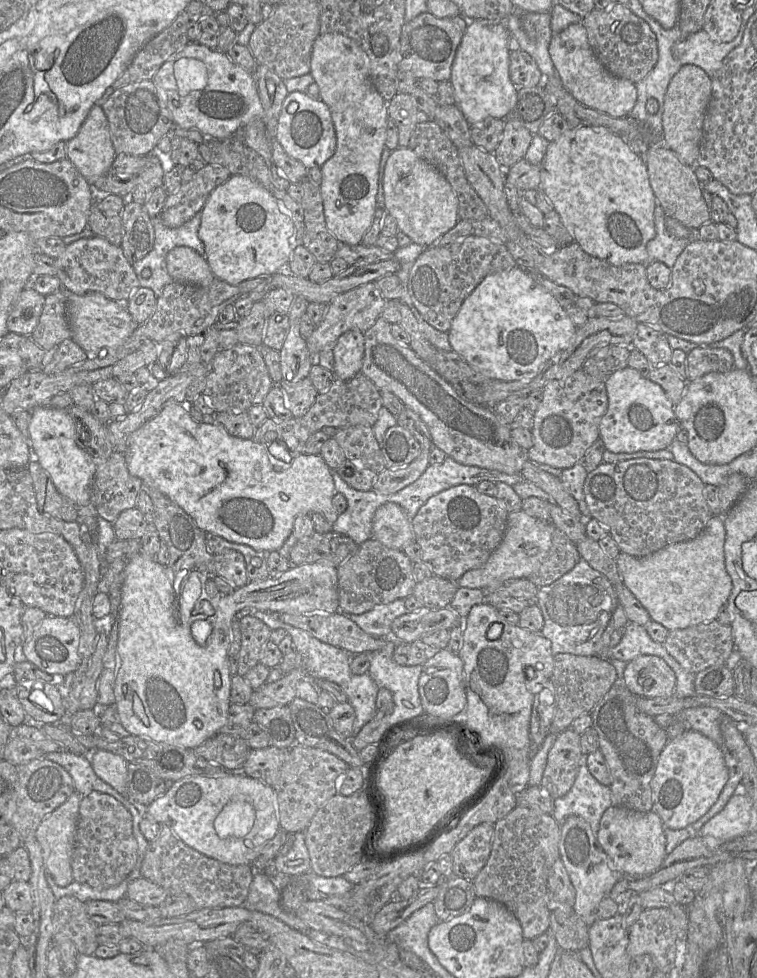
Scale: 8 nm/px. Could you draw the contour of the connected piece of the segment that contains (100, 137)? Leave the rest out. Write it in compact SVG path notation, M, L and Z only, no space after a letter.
M95 104L76 136L66 142L66 157L91 186L110 172L116 152L102 106Z

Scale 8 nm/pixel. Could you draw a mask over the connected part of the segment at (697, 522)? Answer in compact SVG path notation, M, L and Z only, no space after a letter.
M636 458L599 464L587 474L584 495L592 518L609 531L620 552L644 557L673 543L694 539L703 531L714 516L704 498L704 486L690 468L675 460Z

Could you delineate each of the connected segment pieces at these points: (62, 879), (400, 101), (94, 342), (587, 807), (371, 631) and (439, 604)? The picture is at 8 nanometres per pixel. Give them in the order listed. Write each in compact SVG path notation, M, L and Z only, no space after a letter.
M75 791L42 820L36 830L36 839L42 849L45 869L60 887L68 886L74 881L71 856L83 797Z
M397 93L388 102L388 116L398 129L399 147L406 148L418 122L419 109L412 95Z
M89 292L84 295L67 293L67 314L71 339L87 353L87 358L96 358L101 352L107 351L107 349L117 349L139 326L126 308L99 292Z
M582 755L575 782L563 797L554 800L553 818L561 824L571 815L587 821L597 838L603 813L612 806L612 794L608 786L598 782L589 772L587 756Z
M396 599L388 604L376 606L360 615L344 615L353 620L367 634L380 638L391 637L393 621L407 613L404 599Z
M433 575L422 582L417 582L412 596L426 608L441 609L450 605L458 587L457 582Z

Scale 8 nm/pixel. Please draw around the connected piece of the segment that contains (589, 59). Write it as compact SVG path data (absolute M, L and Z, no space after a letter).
M582 22L574 23L554 34L549 53L565 89L582 105L614 118L628 117L637 101L636 85L611 74L599 61L589 44Z

